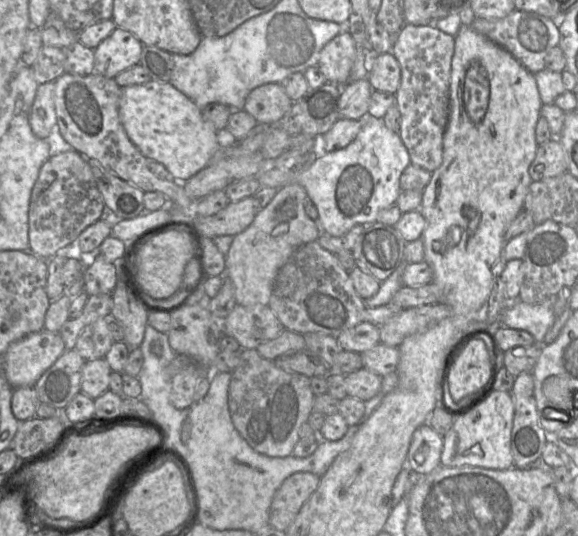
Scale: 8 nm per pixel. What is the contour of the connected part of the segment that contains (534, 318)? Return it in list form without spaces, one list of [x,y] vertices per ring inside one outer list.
[[[554,299],[539,304],[527,304],[520,300],[511,301],[502,316],[502,325],[530,333],[535,344],[545,345],[544,338],[556,321]]]

